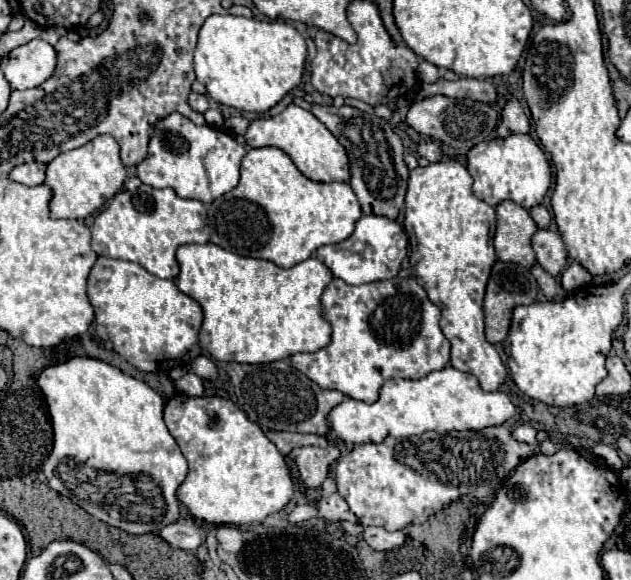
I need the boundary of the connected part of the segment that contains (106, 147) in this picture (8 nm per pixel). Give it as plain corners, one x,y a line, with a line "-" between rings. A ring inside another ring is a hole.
99,135
87,145
65,151
47,165
45,183
53,189
51,199
51,217
53,219
87,219
97,215
109,199
113,199
127,179
125,165
119,157
119,145
111,135

